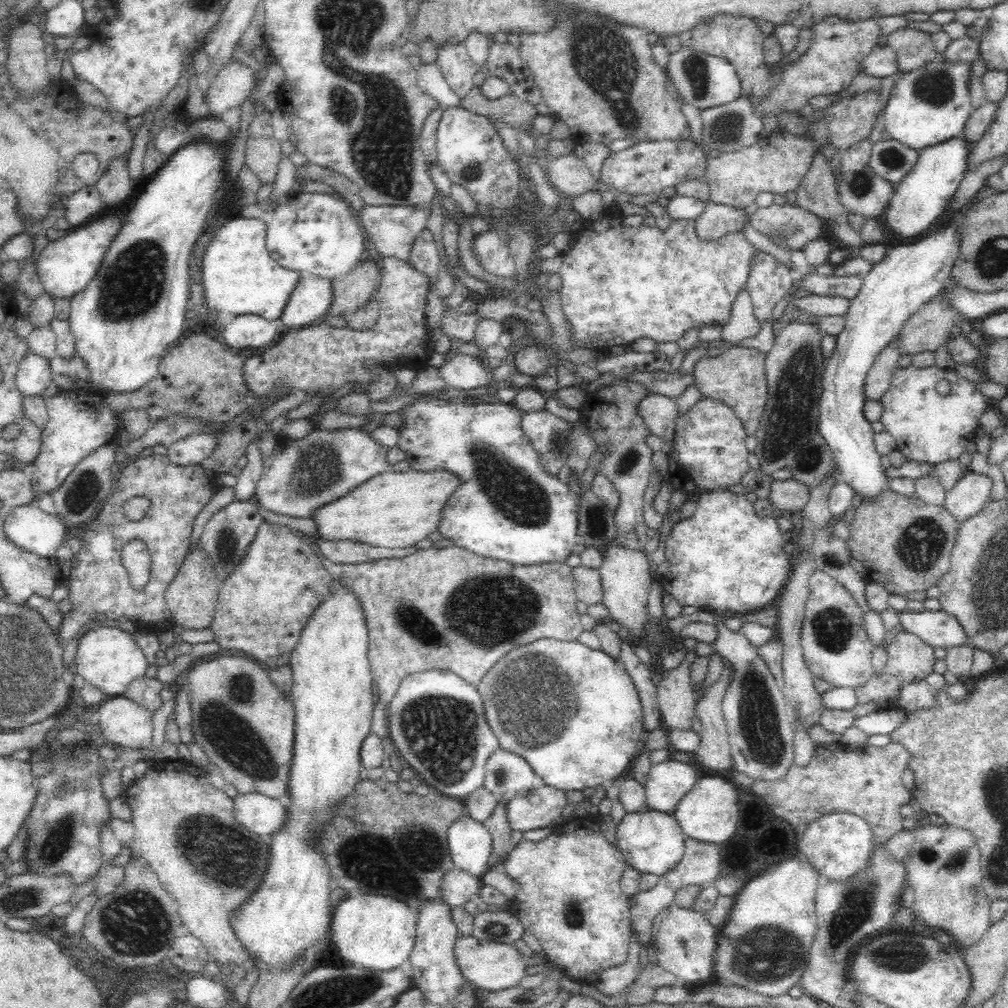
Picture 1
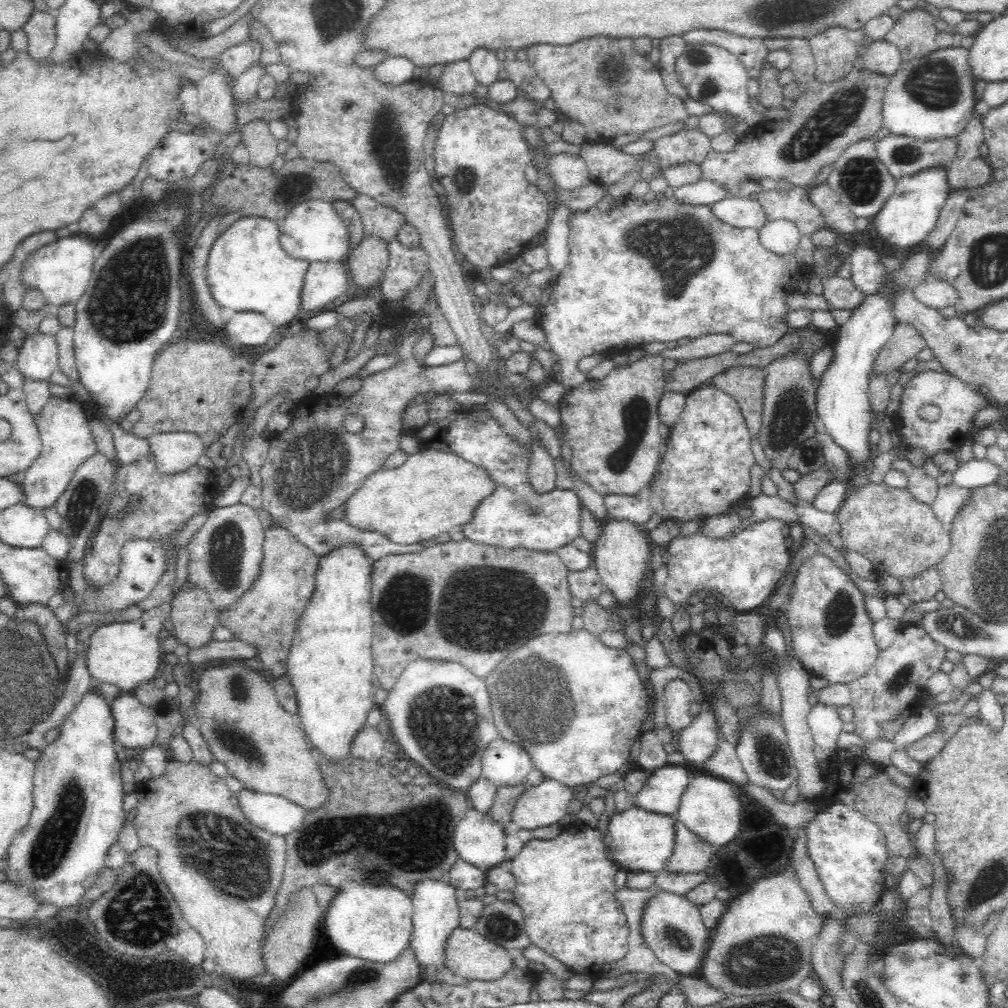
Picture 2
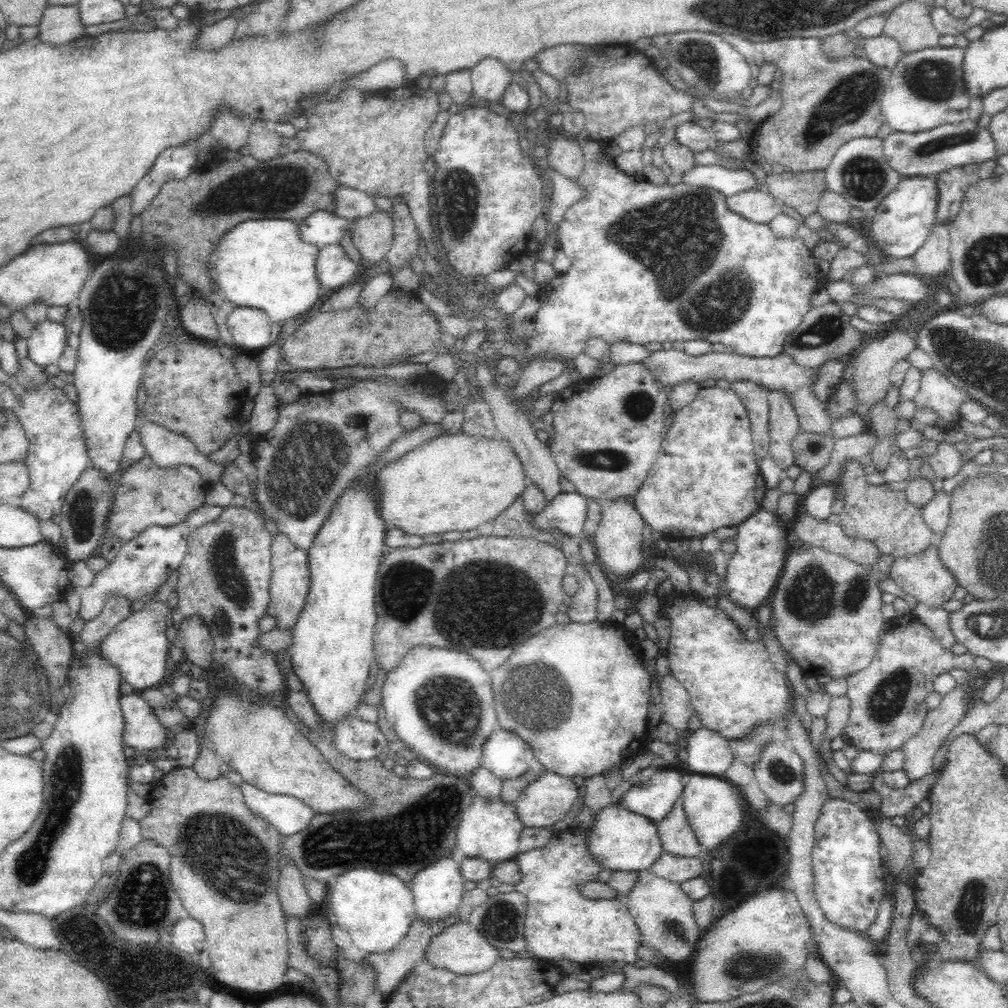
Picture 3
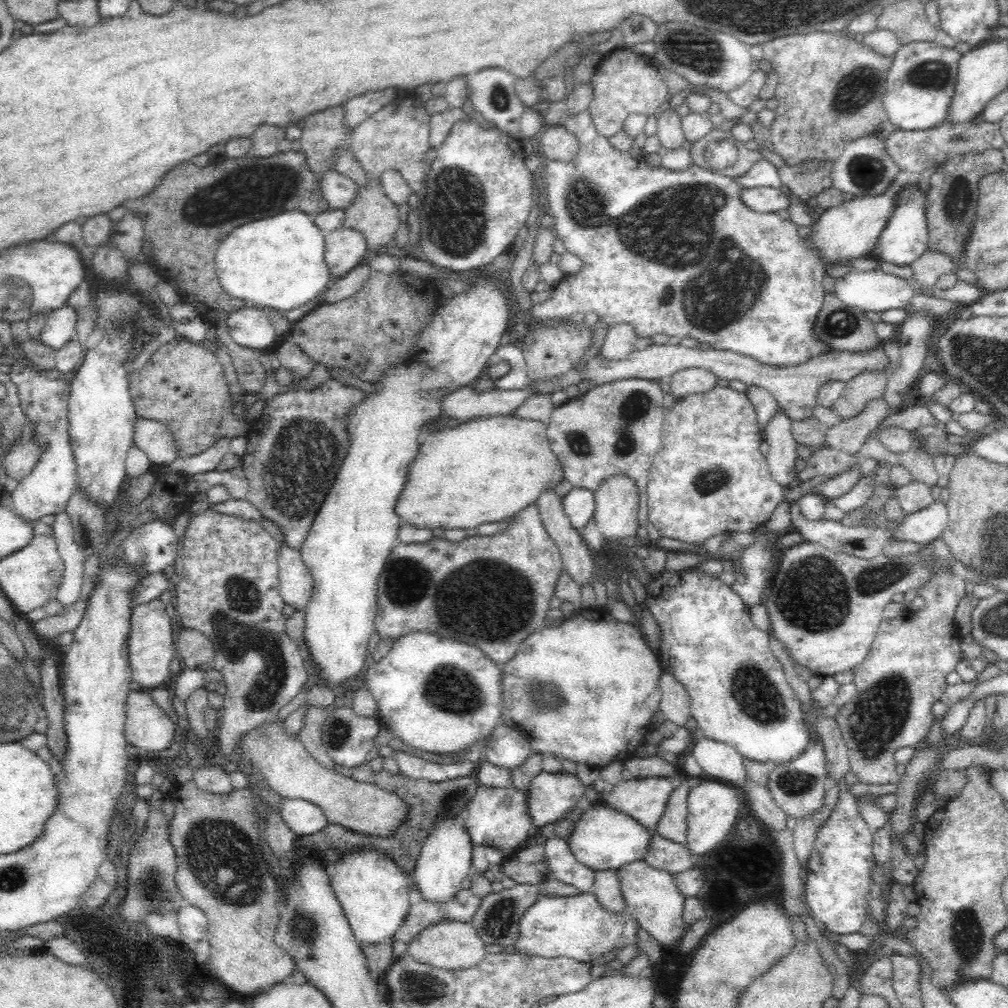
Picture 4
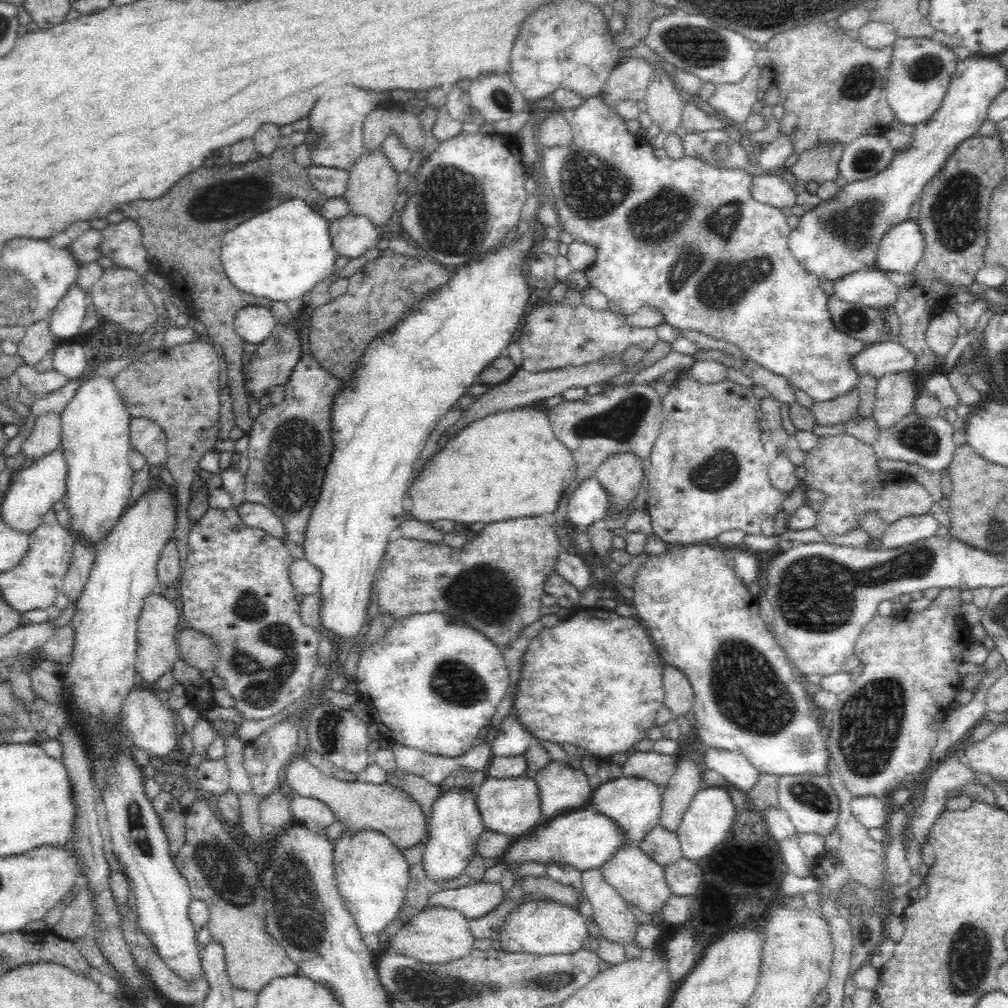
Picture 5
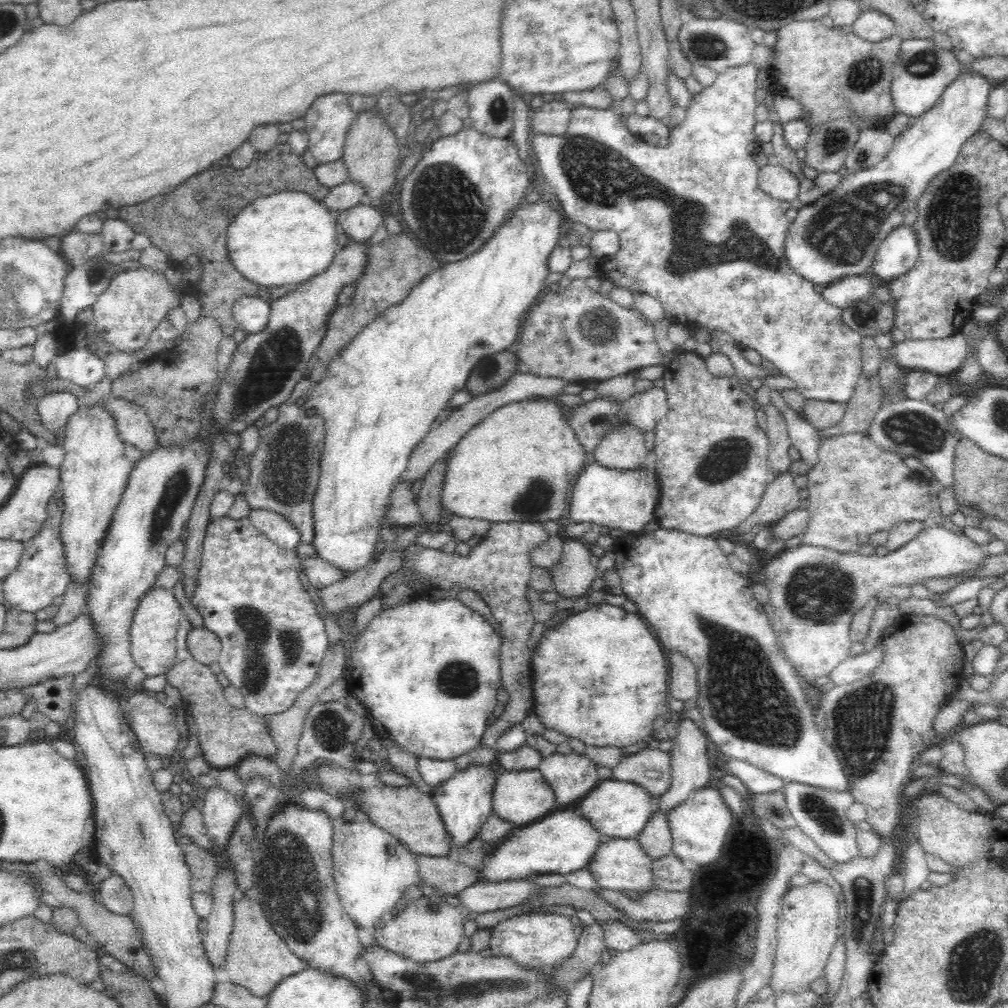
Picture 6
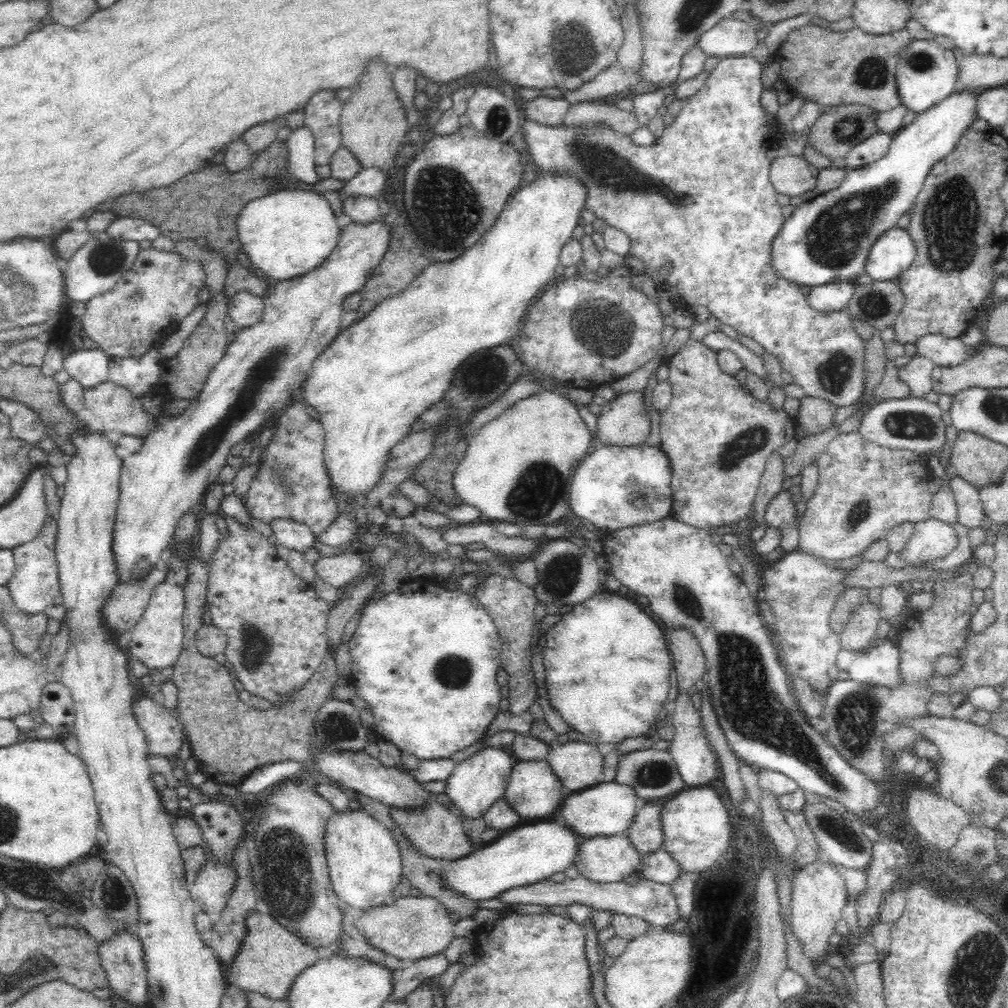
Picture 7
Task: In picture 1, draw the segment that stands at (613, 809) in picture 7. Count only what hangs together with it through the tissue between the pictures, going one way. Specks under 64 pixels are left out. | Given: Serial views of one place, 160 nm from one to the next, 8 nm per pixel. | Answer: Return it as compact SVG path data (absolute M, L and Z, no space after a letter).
M675 759L651 765L645 784L646 808L672 815L677 804L697 783L696 768L696 761L685 763Z

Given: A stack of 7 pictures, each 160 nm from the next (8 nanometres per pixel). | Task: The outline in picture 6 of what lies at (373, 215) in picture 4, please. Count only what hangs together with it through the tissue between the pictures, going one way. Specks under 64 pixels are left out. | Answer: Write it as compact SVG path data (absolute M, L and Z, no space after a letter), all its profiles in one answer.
M373 107L359 111L357 119L346 135L342 159L348 169L348 180L362 185L366 201L374 204L384 202L381 199L391 192L396 182L396 170L401 164L398 151L398 141L394 137L394 131L386 125L384 117Z

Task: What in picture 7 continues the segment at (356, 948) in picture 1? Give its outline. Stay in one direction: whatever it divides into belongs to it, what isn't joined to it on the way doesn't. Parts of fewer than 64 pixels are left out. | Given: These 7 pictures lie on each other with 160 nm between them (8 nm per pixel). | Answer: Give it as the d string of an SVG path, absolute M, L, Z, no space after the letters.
M362 809L335 812L328 821L324 842L331 884L338 899L342 899L347 906L362 913L378 906L386 906L386 901L394 896L394 890L404 877L400 849L390 830Z

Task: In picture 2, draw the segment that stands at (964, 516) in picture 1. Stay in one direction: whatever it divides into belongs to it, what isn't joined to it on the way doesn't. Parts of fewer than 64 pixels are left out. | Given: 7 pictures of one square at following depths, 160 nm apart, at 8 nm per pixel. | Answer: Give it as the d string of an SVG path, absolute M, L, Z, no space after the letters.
M957 484L939 486L937 497L931 504L932 510L936 513L938 520L945 526L950 526L957 514L969 501L974 488L964 488Z

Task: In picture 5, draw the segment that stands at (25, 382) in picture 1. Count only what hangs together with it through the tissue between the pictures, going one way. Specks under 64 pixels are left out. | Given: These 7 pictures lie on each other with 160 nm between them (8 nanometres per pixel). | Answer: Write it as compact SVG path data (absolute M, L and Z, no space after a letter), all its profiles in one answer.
M74 283L48 319L48 329L52 338L59 342L76 336L83 323L87 305L91 303L90 300L90 293L84 295L84 292Z

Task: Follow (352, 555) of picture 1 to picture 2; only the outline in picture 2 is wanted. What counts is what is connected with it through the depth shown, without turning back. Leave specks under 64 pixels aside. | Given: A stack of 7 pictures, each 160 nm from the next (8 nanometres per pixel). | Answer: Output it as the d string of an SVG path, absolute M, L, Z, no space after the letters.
M413 325L409 336L404 337L397 348L396 364L392 368L363 377L362 388L357 394L348 396L348 398L339 397L336 393L328 398L313 397L309 394L290 412L294 424L284 432L273 434L269 444L269 458L261 468L263 510L266 510L273 521L292 533L316 556L324 556L344 545L354 545L354 547L364 549L366 557L373 563L386 555L417 553L424 547L421 543L396 544L380 534L366 534L362 530L348 526L344 519L324 522L324 516L334 508L342 506L360 488L366 478L382 470L387 459L398 450L400 438L405 433L400 416L405 413L404 410L413 396L424 394L424 392L432 394L432 392L471 392L474 390L476 381L466 370L468 358L465 356L458 358L452 364L444 364L444 366L424 366L416 362L413 355L414 343L429 333L429 328L429 326L417 328Z

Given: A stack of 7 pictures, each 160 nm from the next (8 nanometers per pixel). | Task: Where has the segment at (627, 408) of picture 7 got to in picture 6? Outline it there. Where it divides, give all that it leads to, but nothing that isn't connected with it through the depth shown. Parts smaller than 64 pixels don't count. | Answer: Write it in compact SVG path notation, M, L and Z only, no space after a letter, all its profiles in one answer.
M618 426L599 442L594 456L599 466L619 472L636 472L645 461L648 450L644 436L632 426Z

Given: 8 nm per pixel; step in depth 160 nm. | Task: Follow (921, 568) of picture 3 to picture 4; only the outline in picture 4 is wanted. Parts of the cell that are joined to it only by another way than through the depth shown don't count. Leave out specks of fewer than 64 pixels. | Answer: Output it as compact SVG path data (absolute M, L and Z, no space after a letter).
M941 538L922 545L914 553L920 559L924 559L930 569L930 578L926 578L924 584L914 588L915 594L922 597L925 603L918 611L905 610L898 618L883 619L865 661L852 670L856 694L835 714L847 746L852 772L850 778L868 784L899 782L901 774L894 768L894 752L903 746L914 746L918 740L922 740L922 736L928 734L935 719L930 708L944 694L948 686L946 676L953 672L955 666L963 659L960 651L961 636L954 623L954 609L966 594L964 586L967 580L963 575L953 573L950 559L952 555Z

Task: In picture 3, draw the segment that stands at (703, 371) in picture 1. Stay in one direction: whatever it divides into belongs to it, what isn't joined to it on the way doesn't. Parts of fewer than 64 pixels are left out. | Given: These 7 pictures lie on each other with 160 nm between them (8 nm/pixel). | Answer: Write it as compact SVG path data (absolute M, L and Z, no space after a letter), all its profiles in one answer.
M748 380L730 382L730 390L741 399L749 415L755 462L760 471L761 461L769 456L769 405L767 400L769 390Z

